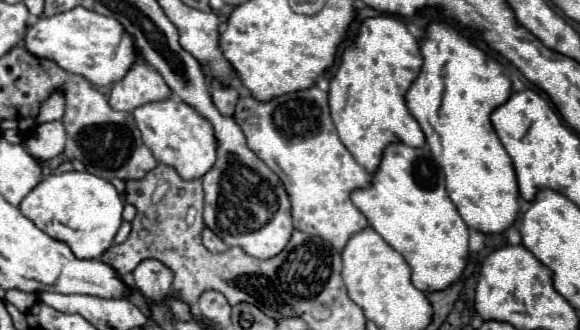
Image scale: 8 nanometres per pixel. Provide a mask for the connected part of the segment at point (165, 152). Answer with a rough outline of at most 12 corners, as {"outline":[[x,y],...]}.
{"outline":[[170,98],[132,112],[144,144],[180,178],[216,162],[212,124]]}

